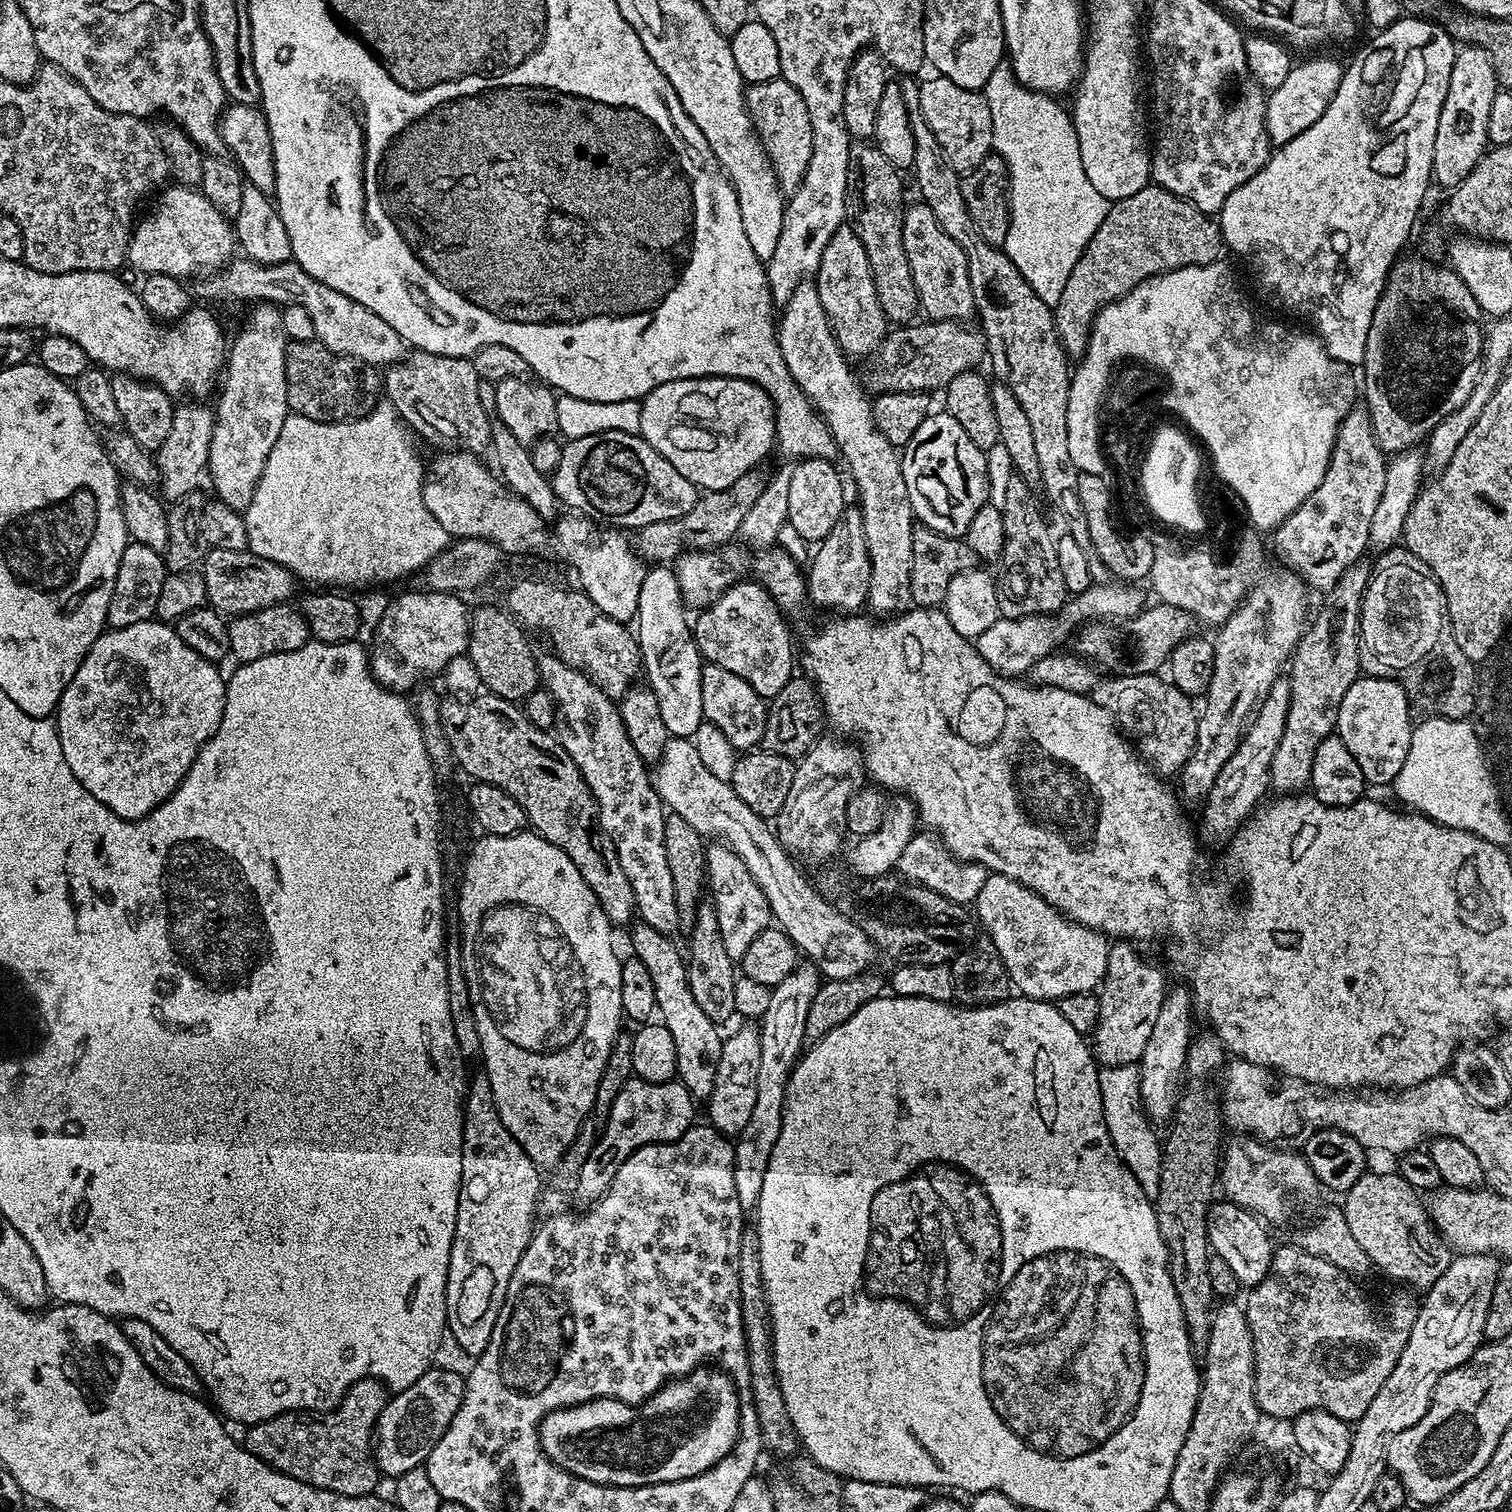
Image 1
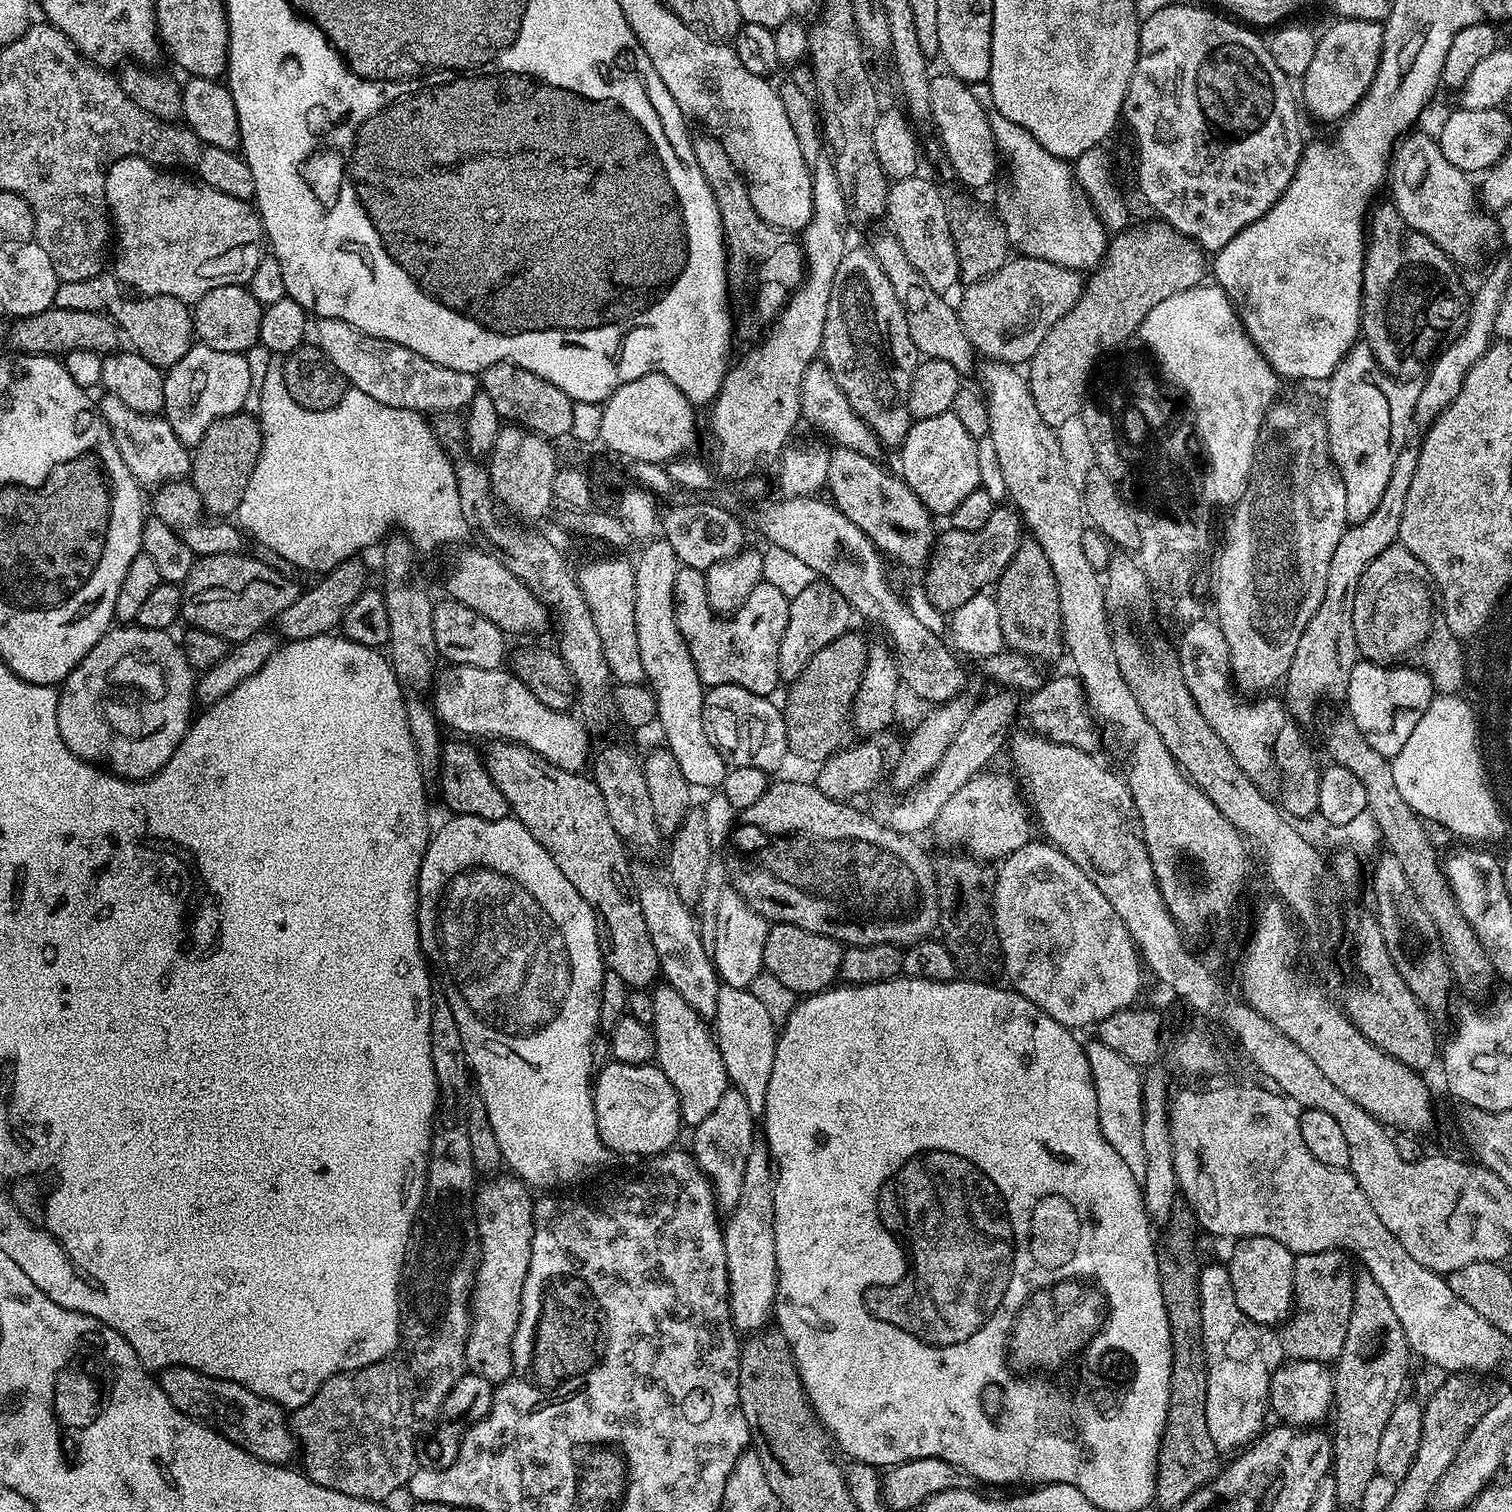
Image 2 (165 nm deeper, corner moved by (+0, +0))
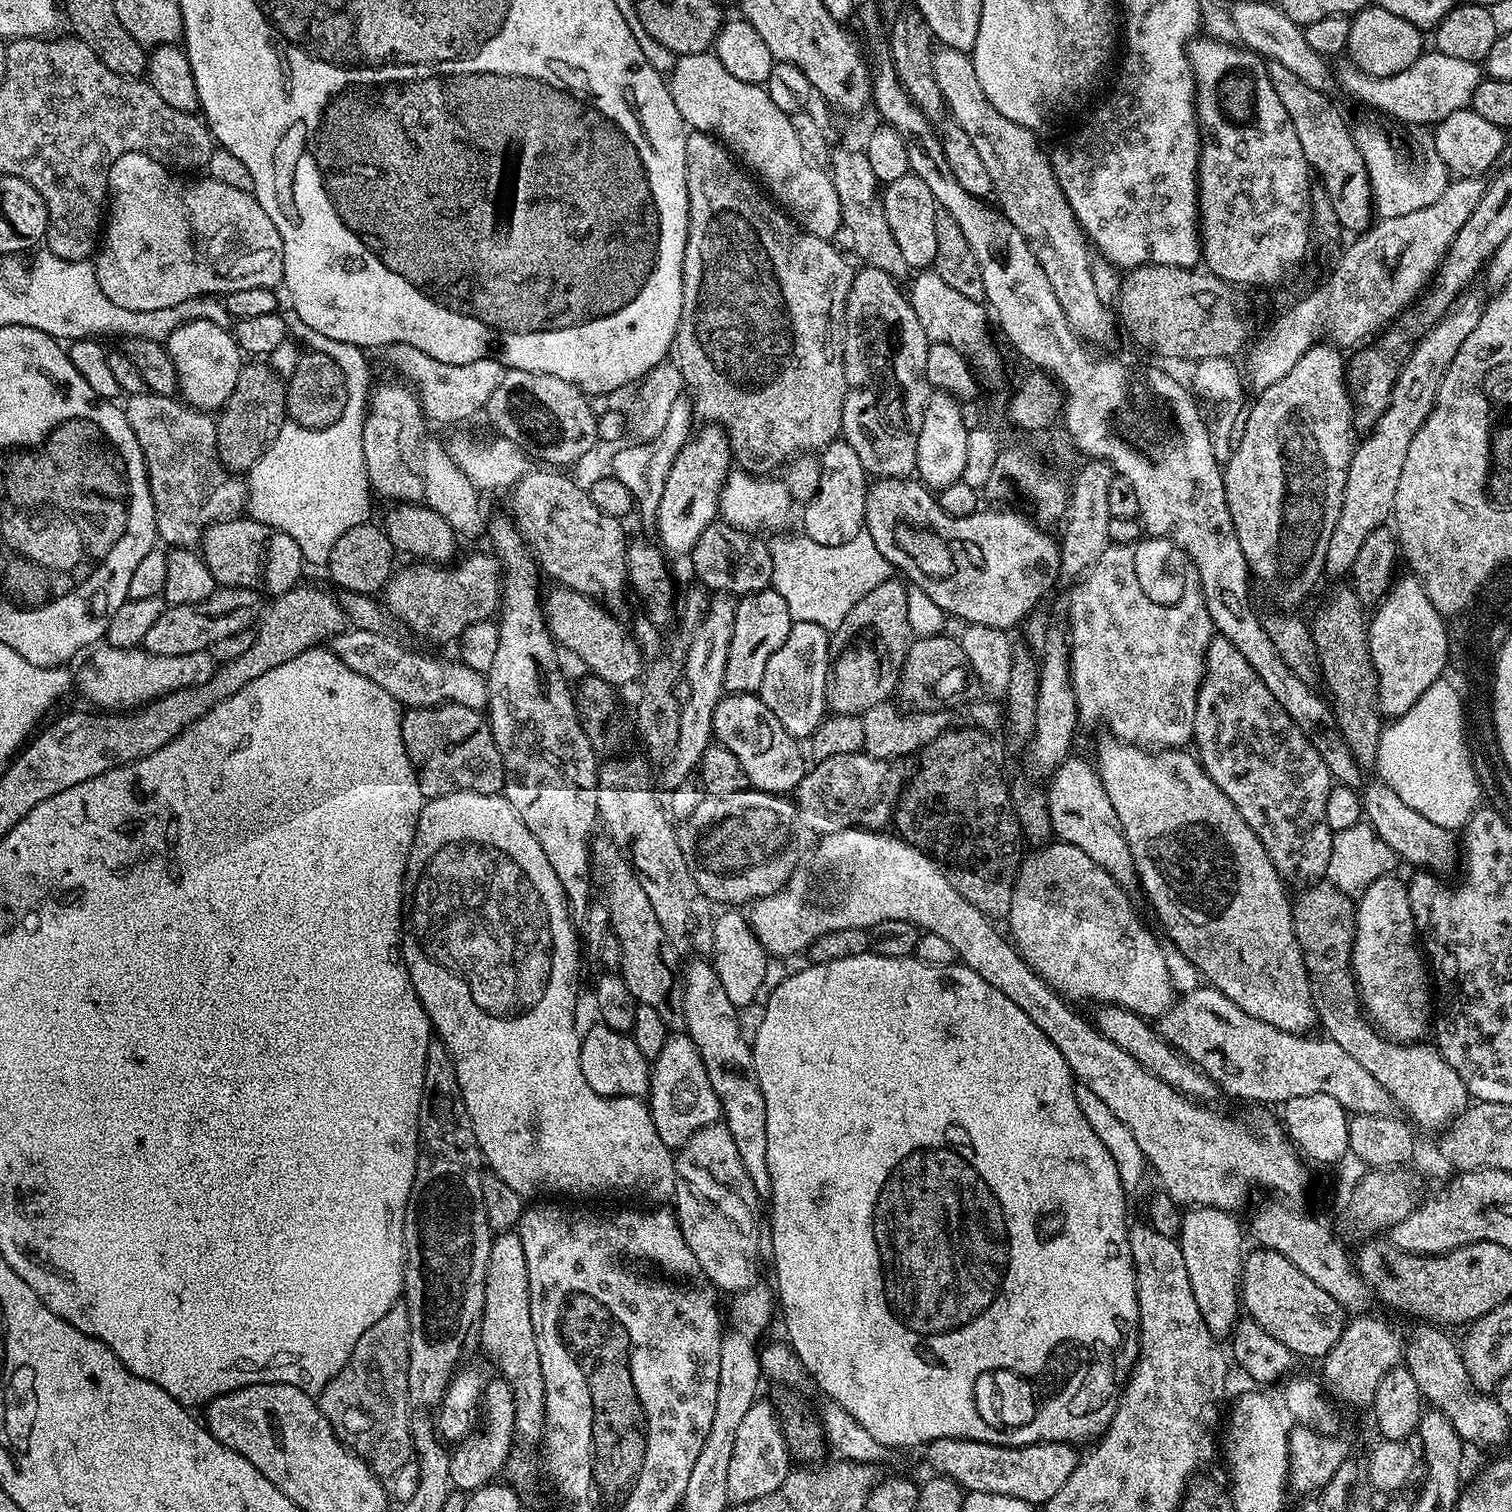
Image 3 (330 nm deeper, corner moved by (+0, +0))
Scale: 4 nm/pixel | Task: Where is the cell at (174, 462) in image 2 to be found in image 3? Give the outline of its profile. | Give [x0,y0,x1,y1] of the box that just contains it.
[122,390,248,549]

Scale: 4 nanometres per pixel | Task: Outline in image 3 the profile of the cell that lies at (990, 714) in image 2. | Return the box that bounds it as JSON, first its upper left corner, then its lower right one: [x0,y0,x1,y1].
[794,751,902,834]

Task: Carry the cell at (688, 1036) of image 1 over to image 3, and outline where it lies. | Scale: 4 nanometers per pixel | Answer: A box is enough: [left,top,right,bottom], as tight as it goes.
[646,1034,721,1150]

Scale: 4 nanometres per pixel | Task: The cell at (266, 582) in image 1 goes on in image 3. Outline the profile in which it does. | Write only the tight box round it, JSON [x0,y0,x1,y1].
[142,586,261,656]

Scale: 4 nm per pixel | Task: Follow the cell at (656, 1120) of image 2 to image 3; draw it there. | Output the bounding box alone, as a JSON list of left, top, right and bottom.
[580,1022,650,1098]

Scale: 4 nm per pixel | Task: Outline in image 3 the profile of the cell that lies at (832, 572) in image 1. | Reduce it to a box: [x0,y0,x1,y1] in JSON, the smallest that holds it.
[759,621,830,737]

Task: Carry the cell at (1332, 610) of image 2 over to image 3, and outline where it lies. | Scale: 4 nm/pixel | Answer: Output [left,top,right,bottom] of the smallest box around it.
[1324,286,1484,576]

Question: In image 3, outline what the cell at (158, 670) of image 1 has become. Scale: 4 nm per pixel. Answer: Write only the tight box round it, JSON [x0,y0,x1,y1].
[74,647,218,710]

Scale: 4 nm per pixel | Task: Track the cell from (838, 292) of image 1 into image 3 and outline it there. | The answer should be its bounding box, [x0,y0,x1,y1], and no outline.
[842,266,930,480]

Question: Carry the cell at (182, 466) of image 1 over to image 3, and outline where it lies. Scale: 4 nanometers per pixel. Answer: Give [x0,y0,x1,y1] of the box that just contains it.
[164,319,244,414]

